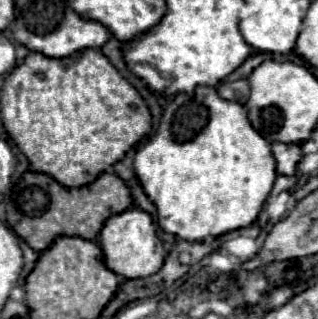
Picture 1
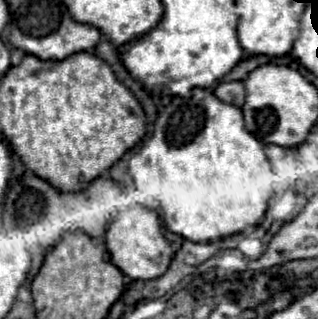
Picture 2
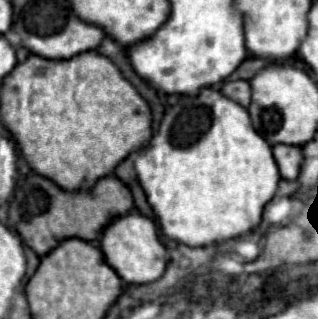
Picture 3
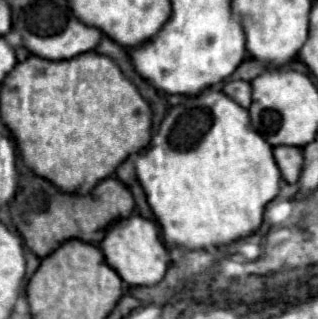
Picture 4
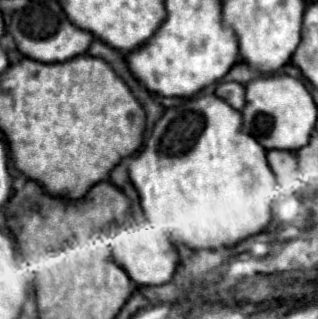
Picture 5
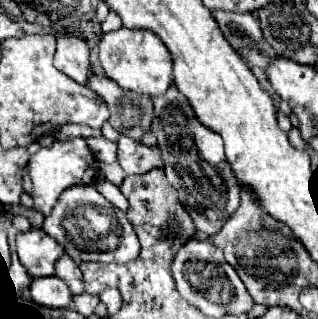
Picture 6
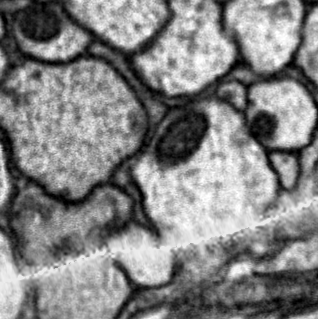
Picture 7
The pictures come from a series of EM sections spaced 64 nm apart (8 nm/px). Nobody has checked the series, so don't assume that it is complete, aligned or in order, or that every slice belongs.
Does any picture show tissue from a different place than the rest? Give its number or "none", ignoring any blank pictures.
6

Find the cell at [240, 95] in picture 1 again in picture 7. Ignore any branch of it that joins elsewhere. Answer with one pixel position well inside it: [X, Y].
[233, 92]

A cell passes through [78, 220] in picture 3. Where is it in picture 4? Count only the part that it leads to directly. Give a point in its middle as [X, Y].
[45, 217]

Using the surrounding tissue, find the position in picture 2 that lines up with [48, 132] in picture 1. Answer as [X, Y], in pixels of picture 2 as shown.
[43, 134]

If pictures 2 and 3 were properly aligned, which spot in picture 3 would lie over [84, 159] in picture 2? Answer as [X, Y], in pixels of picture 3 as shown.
[89, 157]

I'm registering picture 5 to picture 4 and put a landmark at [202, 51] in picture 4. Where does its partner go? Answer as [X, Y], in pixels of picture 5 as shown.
[195, 53]

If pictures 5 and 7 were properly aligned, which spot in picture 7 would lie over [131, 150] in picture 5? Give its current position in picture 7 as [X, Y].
[132, 150]

